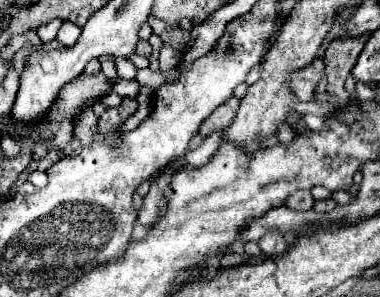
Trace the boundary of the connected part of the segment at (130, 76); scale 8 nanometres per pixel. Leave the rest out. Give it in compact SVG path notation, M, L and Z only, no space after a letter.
M116 58L116 70L118 70L120 78L126 78L126 80L134 80L136 78L136 66L130 60Z

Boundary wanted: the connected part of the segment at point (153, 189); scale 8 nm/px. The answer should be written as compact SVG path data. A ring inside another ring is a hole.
M158 174L154 180L152 180L152 186L150 186L150 192L148 196L144 196L144 204L138 212L138 222L144 224L144 226L150 226L156 216L160 214L160 206L162 204L162 198L164 198L164 190L170 182L170 174Z

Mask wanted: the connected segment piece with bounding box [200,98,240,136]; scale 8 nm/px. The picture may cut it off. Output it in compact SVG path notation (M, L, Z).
M236 98L226 100L226 104L218 106L216 112L204 122L200 134L202 134L202 136L208 136L208 134L212 132L210 126L214 126L214 128L226 128L228 124L232 124L232 120L234 120L234 116L236 116L236 112L238 112L238 106L240 106L240 100L236 100Z

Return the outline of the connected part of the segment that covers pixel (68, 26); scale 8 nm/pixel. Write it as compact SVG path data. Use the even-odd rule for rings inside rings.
M64 22L62 28L58 30L58 40L62 42L62 46L72 46L72 44L76 44L80 32L82 32L82 30L80 30L76 24L72 24L72 22Z

